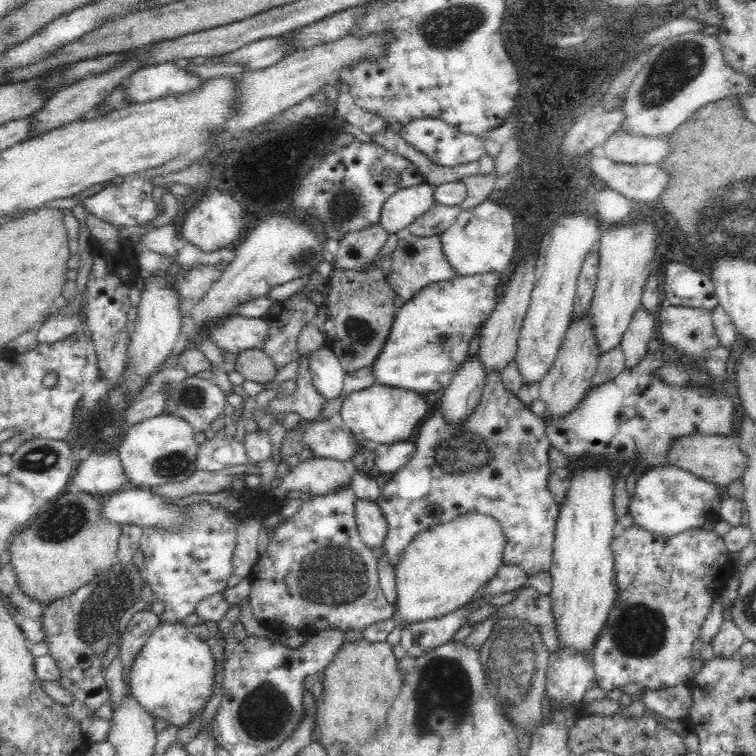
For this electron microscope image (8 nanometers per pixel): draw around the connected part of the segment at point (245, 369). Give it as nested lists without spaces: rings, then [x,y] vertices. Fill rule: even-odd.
[[[247,348],[238,353],[235,370],[245,379],[265,384],[276,380],[278,367],[270,355],[263,348]]]

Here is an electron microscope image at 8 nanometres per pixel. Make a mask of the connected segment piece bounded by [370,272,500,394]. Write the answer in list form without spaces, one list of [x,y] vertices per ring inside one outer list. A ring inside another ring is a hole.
[[[500,272],[492,274],[476,274],[474,276],[454,276],[450,280],[428,284],[420,292],[395,309],[387,339],[381,351],[370,363],[370,372],[374,382],[394,388],[405,388],[417,393],[436,392],[440,388],[446,389],[450,384],[455,370],[464,362],[468,355],[468,343],[476,328],[483,322],[494,308],[496,287],[500,284]]]

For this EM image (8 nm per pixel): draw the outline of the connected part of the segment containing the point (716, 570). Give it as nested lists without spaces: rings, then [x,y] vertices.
[[[633,525],[615,538],[611,548],[616,602],[608,610],[608,618],[598,631],[591,652],[597,686],[607,693],[628,684],[639,684],[642,690],[660,690],[686,684],[693,673],[692,642],[700,636],[700,626],[710,612],[712,598],[720,596],[734,572],[723,538],[707,527],[691,528],[673,536],[660,536]]]

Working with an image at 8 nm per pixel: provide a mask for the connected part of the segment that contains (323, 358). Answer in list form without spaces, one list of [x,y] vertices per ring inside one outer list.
[[[330,346],[320,347],[310,354],[310,373],[315,391],[324,400],[339,396],[346,371]]]

